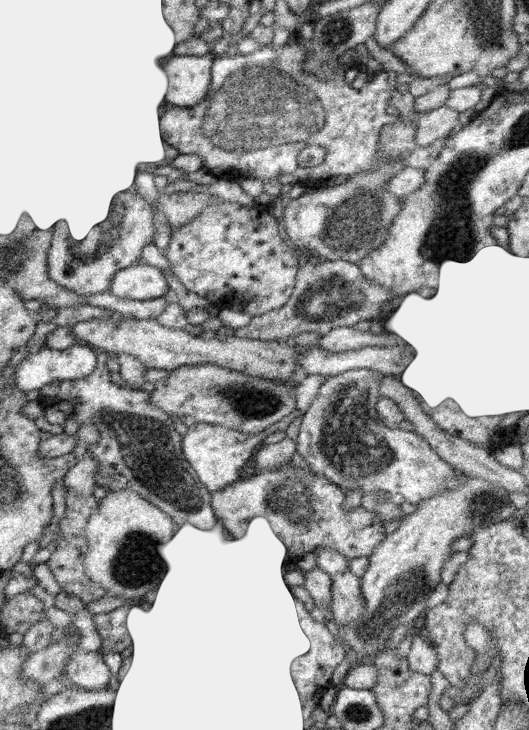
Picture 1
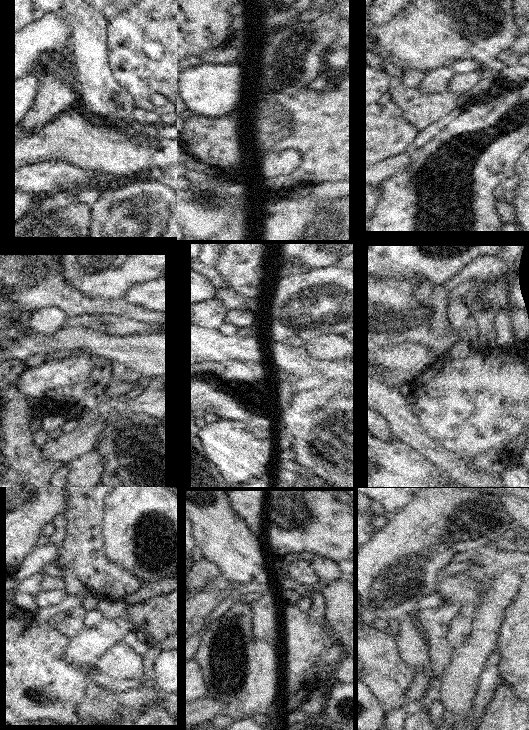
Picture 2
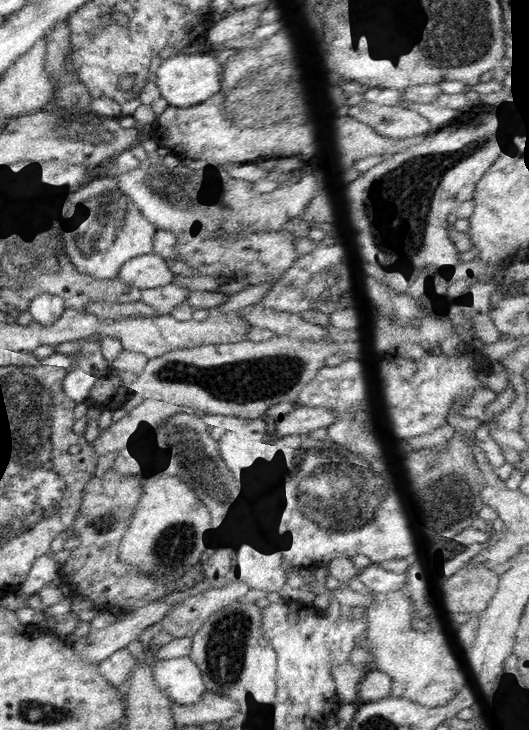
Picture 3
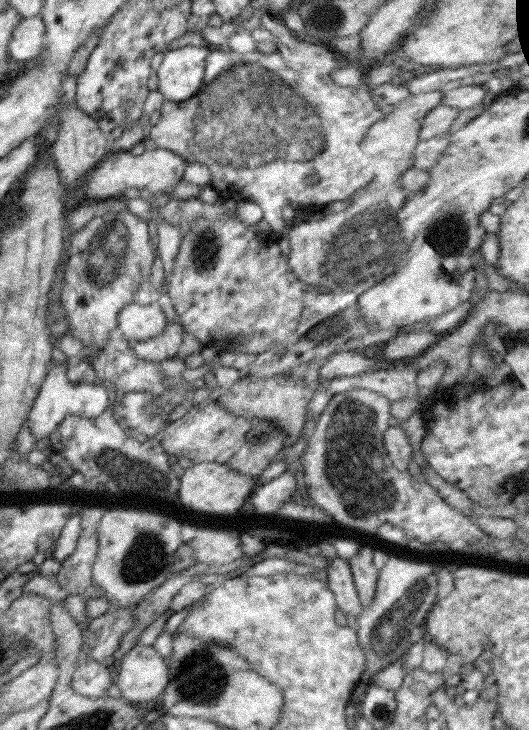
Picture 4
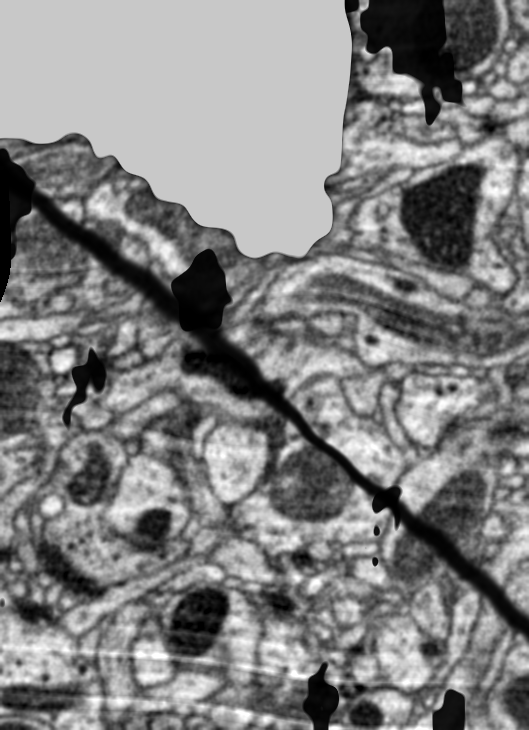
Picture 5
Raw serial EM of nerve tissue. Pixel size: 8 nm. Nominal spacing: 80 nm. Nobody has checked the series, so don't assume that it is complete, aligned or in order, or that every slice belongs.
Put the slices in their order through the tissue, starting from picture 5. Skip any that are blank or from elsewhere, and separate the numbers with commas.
5, 3, 2, 1, 4

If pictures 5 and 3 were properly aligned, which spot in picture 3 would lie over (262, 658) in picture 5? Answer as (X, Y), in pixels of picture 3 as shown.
(279, 675)

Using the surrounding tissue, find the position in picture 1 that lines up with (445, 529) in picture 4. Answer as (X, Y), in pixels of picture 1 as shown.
(444, 483)

